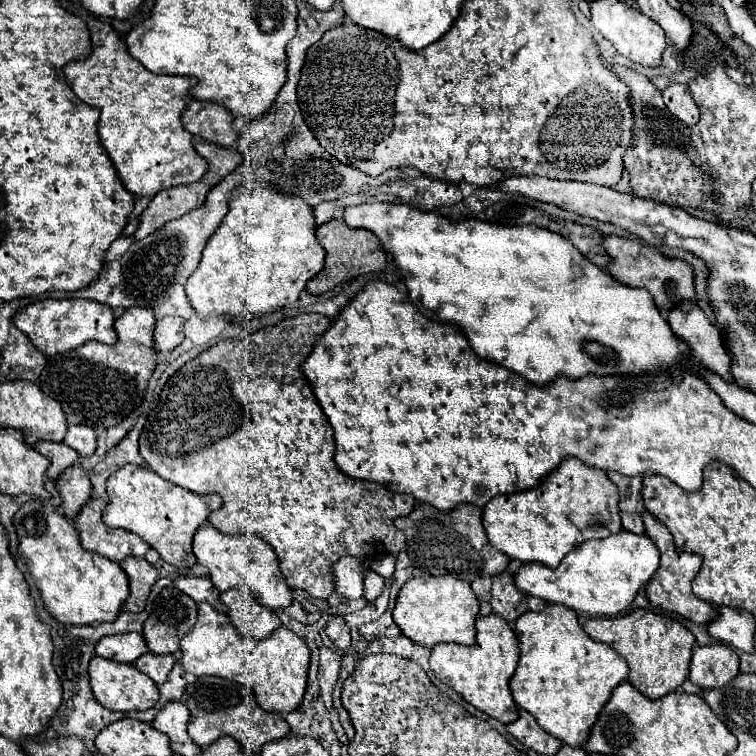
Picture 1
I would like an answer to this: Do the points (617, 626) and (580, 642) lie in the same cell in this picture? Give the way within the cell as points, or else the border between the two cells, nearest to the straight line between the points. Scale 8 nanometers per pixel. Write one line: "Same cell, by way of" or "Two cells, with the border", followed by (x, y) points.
Two cells, with the border (583, 627), (583, 630), (589, 635), (591, 640), (608, 644), (627, 661), (629, 667), (627, 680)

